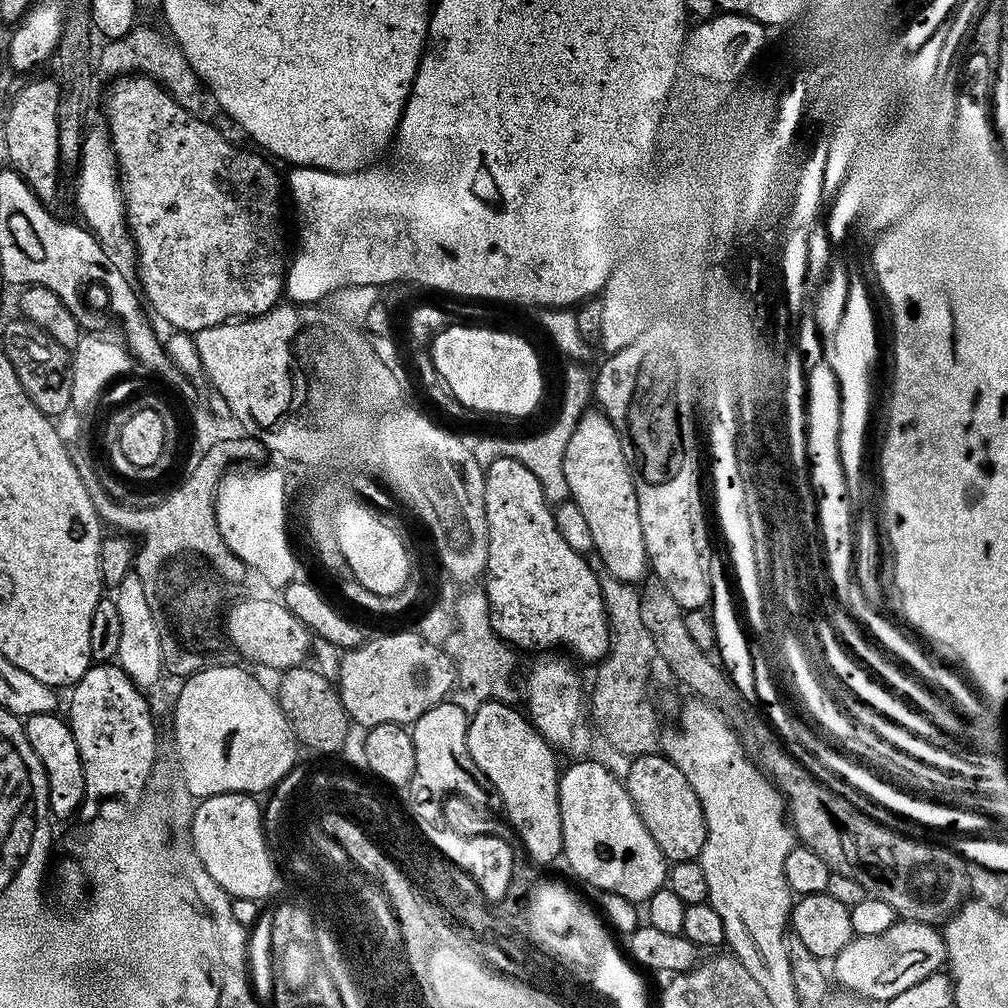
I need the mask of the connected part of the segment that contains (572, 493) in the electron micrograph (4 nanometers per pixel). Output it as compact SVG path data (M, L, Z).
M587 410L582 413L581 420L570 437L565 450L565 478L569 484L569 497L582 510L582 515L590 525L594 537L595 555L606 564L607 570L620 580L635 585L643 581L650 568L646 554L646 542L642 534L642 518L638 518L638 498L636 487L632 481L632 472L626 462L626 454L622 454L622 442L618 438L618 430L599 410Z

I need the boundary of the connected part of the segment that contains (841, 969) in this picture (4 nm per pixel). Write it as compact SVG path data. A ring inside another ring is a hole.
M897 919L890 930L882 930L882 934L853 935L831 961L830 972L843 991L863 996L869 1002L885 1002L922 982L928 975L941 971L947 954L939 927Z

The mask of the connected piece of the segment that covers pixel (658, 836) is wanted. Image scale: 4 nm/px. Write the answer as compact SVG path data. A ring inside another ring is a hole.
M663 754L638 756L633 759L630 774L626 777L626 787L642 826L650 830L650 838L662 850L665 861L695 860L706 842L706 818L702 814L702 802L694 794L694 786L686 779L686 774L674 766Z

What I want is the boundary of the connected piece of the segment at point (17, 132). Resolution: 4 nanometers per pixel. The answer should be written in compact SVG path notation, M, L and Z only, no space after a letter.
M52 78L36 80L25 86L12 104L6 122L6 138L11 163L41 201L50 204L62 184L59 162L59 106L62 89Z

